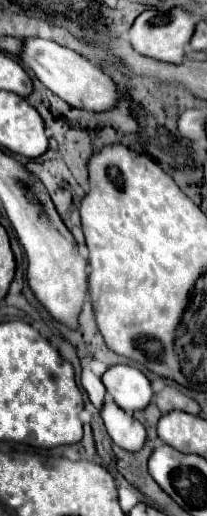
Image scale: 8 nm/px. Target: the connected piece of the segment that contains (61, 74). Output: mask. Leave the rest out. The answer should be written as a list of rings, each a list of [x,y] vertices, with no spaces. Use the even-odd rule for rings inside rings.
[[[27,37],[21,43],[19,59],[35,73],[35,77],[49,91],[53,91],[57,97],[67,101],[71,107],[87,109],[87,111],[107,111],[107,109],[113,109],[119,101],[115,83],[111,81],[111,77],[107,77],[101,71],[99,65],[91,63],[87,57],[83,57],[83,55],[79,55],[67,47],[61,47],[55,41],[47,41],[47,39],[39,39],[39,37]]]

